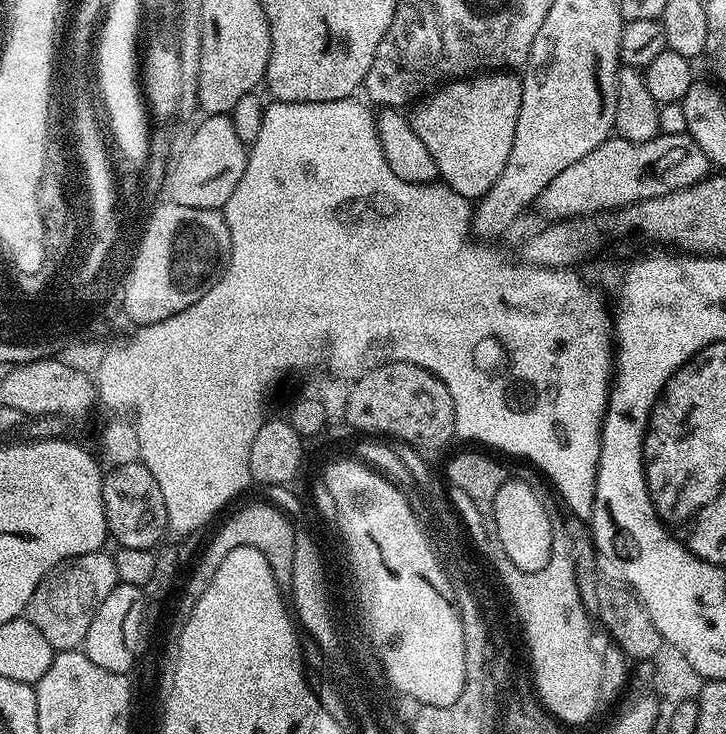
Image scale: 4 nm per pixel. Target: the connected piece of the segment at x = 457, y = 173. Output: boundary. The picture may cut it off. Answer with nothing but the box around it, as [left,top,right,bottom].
[410,70,522,202]

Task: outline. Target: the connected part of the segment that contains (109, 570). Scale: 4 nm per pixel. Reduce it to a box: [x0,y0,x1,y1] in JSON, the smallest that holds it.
[26,551,117,652]

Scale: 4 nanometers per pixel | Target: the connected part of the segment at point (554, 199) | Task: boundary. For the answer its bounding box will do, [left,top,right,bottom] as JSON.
[538,131,710,222]

